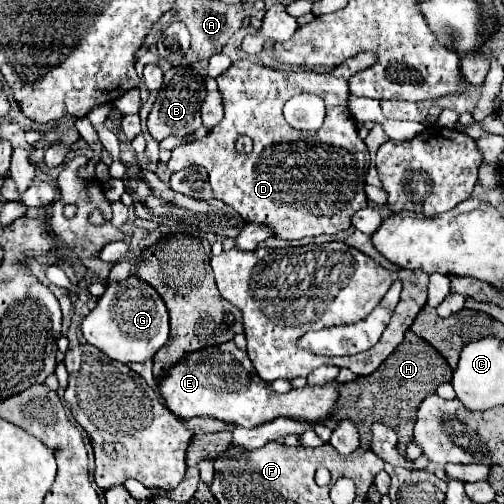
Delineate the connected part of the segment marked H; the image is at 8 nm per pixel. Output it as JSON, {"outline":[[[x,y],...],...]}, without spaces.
{"outline":[[[411,330],[405,334],[403,344],[395,348],[395,352],[369,376],[361,376],[355,382],[341,384],[337,388],[337,406],[331,412],[331,416],[325,418],[325,426],[335,428],[339,420],[347,418],[353,420],[359,428],[361,446],[371,448],[371,424],[379,422],[389,428],[393,428],[399,436],[399,448],[405,452],[407,442],[413,438],[413,426],[415,426],[415,414],[423,398],[433,394],[439,384],[451,382],[453,370],[449,368],[447,360],[423,338],[415,336]]]}

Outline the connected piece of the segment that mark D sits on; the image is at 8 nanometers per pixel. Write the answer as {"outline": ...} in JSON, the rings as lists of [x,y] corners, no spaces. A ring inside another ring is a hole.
{"outline":[[[373,52],[357,54],[343,64],[339,64],[333,72],[317,74],[311,70],[295,70],[283,72],[275,68],[267,68],[263,64],[251,60],[237,60],[217,76],[217,86],[225,106],[225,118],[211,130],[207,136],[195,144],[177,146],[167,162],[171,172],[183,170],[191,166],[203,166],[209,172],[209,182],[215,192],[215,198],[233,206],[241,218],[249,222],[265,222],[275,228],[277,238],[293,240],[305,236],[321,236],[321,234],[337,234],[351,226],[351,216],[367,206],[365,196],[365,142],[357,134],[357,124],[351,118],[345,100],[349,96],[349,78],[369,66],[373,66],[377,56]],[[293,94],[317,94],[325,100],[327,116],[319,130],[315,132],[299,132],[291,128],[283,118],[283,102],[287,102]],[[239,136],[249,136],[253,140],[251,154],[235,154],[235,142]]]}

